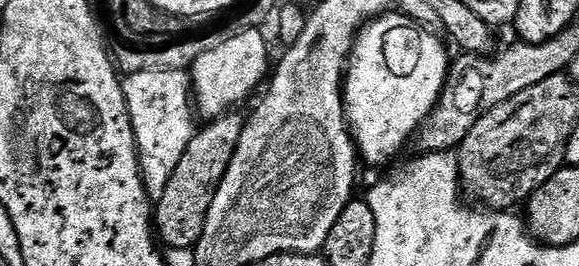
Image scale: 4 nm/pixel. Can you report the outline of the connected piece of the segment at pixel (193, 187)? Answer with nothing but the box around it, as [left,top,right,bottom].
[152,111,244,249]

